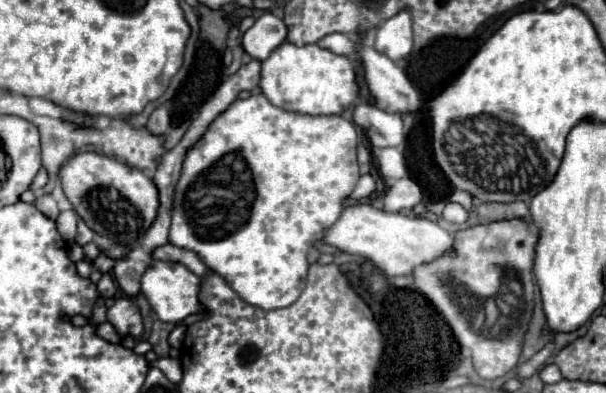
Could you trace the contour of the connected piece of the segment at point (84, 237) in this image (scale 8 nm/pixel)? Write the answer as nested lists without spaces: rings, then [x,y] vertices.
[[[79,219],[79,225],[77,225],[77,239],[75,239],[75,241],[77,241],[79,245],[85,245],[85,243],[89,243],[89,241],[93,239],[93,235],[95,235],[95,233],[85,225],[85,221]]]

